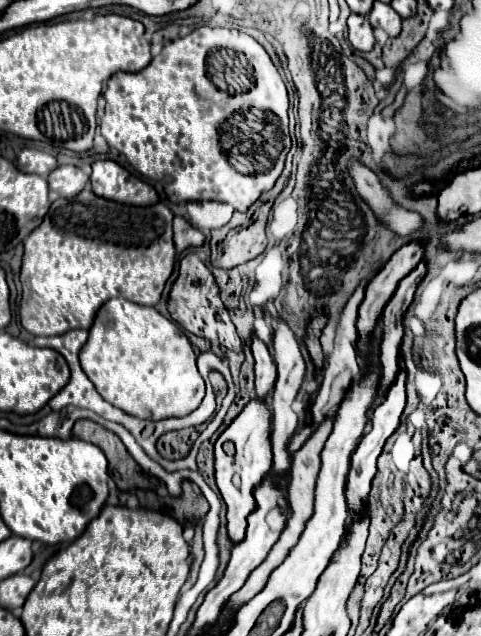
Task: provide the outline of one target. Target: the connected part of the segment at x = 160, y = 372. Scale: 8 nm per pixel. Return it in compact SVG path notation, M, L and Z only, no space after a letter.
M124 298L108 300L98 310L90 328L90 338L80 352L80 364L104 400L142 420L186 416L196 410L204 398L204 380L196 368L196 354L184 332L174 322L164 318L156 308L138 306Z

